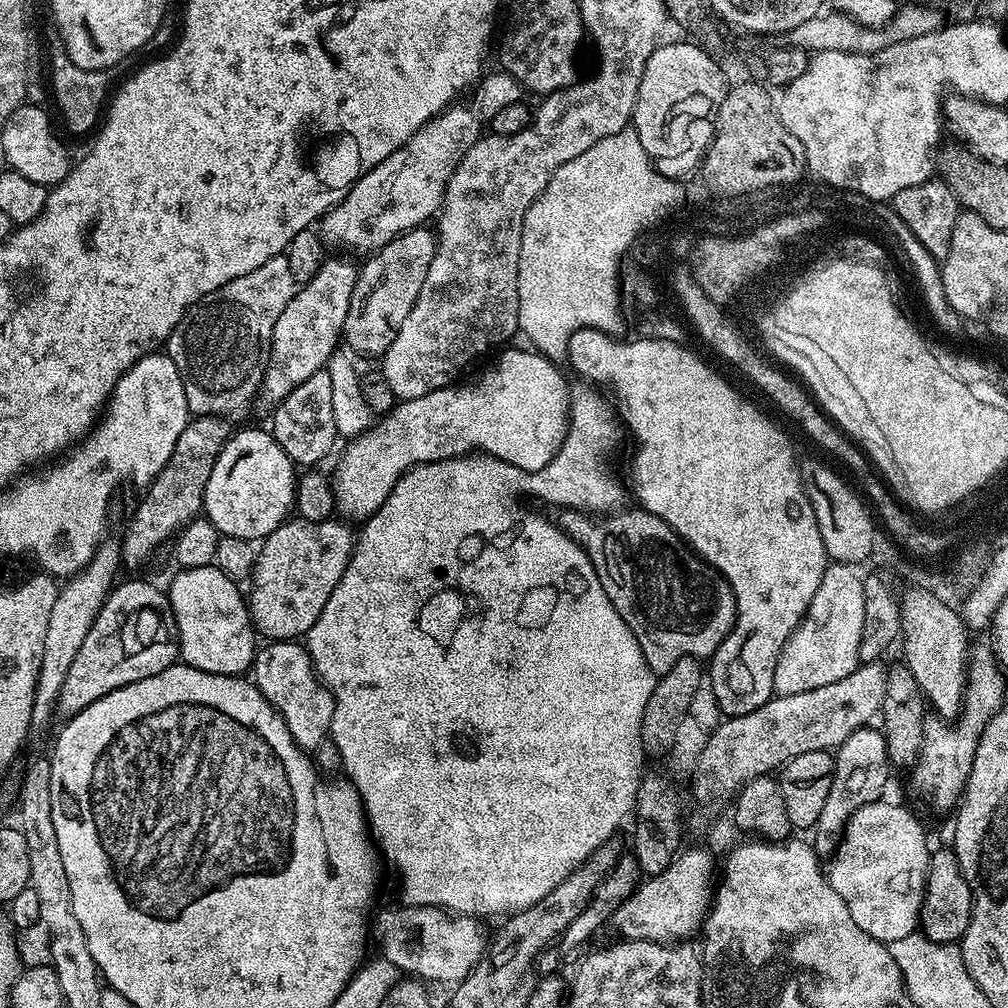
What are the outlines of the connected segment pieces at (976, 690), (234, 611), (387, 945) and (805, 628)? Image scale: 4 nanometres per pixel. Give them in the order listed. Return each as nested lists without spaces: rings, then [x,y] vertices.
[[[973,643],[968,654],[968,683],[964,693],[964,706],[959,716],[949,722],[935,714],[924,721],[924,741],[915,764],[911,765],[912,792],[940,812],[951,813],[959,805],[968,776],[972,773],[974,754],[984,733],[984,727],[1006,702],[1004,676],[991,643]]]
[[[215,563],[197,568],[180,568],[173,578],[172,585],[167,585],[168,601],[174,610],[174,620],[180,639],[179,659],[191,668],[206,670],[210,674],[244,676],[251,669],[258,651],[258,633],[246,603],[245,593],[240,593],[241,585],[231,580]]]
[[[405,904],[378,912],[373,917],[370,932],[381,950],[381,957],[411,977],[431,983],[457,984],[485,955],[488,933],[477,917],[453,914],[438,907]]]
[[[829,563],[827,570],[822,574],[822,586],[818,586],[818,594],[814,594],[799,626],[793,630],[792,637],[776,659],[772,675],[772,690],[775,695],[799,694],[802,691],[838,682],[839,679],[846,678],[861,663],[860,642],[862,618],[866,618],[866,598],[861,573],[858,574],[856,571],[857,569],[851,564]]]

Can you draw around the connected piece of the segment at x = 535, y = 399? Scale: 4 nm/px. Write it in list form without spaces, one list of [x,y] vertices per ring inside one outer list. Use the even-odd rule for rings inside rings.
[[[505,347],[499,353],[500,360],[494,361],[477,380],[469,384],[453,382],[447,388],[422,394],[422,398],[400,400],[387,414],[381,415],[367,432],[351,437],[345,443],[348,445],[336,469],[330,472],[335,511],[348,522],[367,520],[380,509],[382,502],[386,502],[390,490],[400,481],[401,476],[413,466],[423,465],[420,464],[423,460],[444,459],[444,462],[450,462],[455,456],[481,452],[518,466],[524,472],[537,472],[549,464],[558,454],[568,433],[568,380],[560,373],[561,365],[557,361],[527,347],[512,347]]]

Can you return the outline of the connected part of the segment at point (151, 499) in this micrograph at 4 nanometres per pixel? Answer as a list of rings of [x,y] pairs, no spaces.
[[[218,416],[189,419],[186,430],[182,430],[174,446],[174,454],[170,454],[170,462],[166,462],[155,480],[147,485],[145,492],[148,493],[141,498],[124,532],[124,540],[119,541],[120,563],[125,569],[142,567],[162,544],[168,539],[169,543],[180,529],[201,515],[206,482],[210,482],[210,470],[214,470],[214,462],[230,435],[228,424],[227,419]]]

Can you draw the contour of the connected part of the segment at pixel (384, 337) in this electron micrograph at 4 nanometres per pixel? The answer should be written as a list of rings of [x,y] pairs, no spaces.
[[[428,226],[412,228],[398,238],[386,242],[378,251],[371,253],[363,265],[359,265],[354,290],[350,294],[350,310],[346,310],[343,343],[353,353],[383,357],[385,350],[394,342],[406,314],[414,310],[418,294],[422,294],[422,282],[426,282],[426,270],[434,262],[436,237]]]

